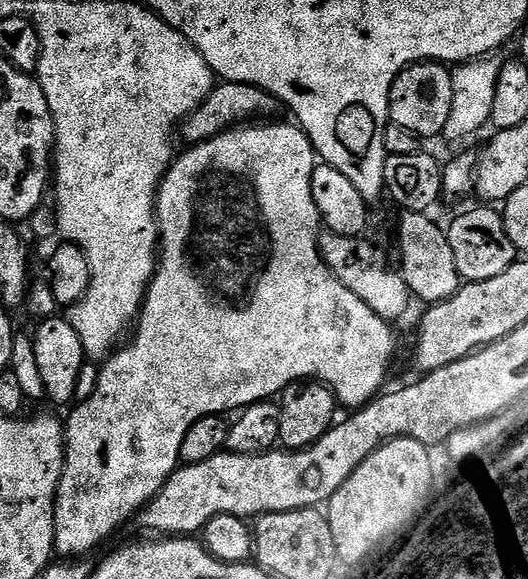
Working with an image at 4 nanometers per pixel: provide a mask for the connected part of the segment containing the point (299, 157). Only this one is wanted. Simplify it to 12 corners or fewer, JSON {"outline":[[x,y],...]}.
{"outline":[[313,141],[178,153],[133,346],[72,407],[53,549],[140,515],[195,420],[397,338],[321,256]]}

